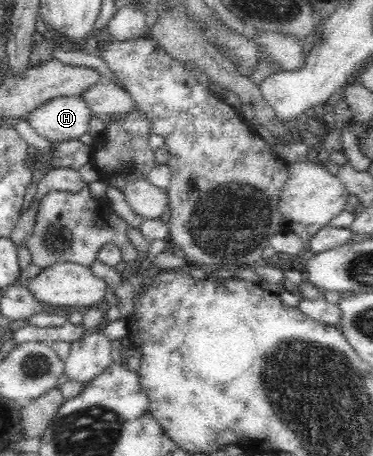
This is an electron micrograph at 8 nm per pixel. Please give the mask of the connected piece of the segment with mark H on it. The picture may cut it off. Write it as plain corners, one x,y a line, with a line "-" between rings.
75,95
48,100
25,119
39,136
56,145
78,139
87,130
92,115
87,103

